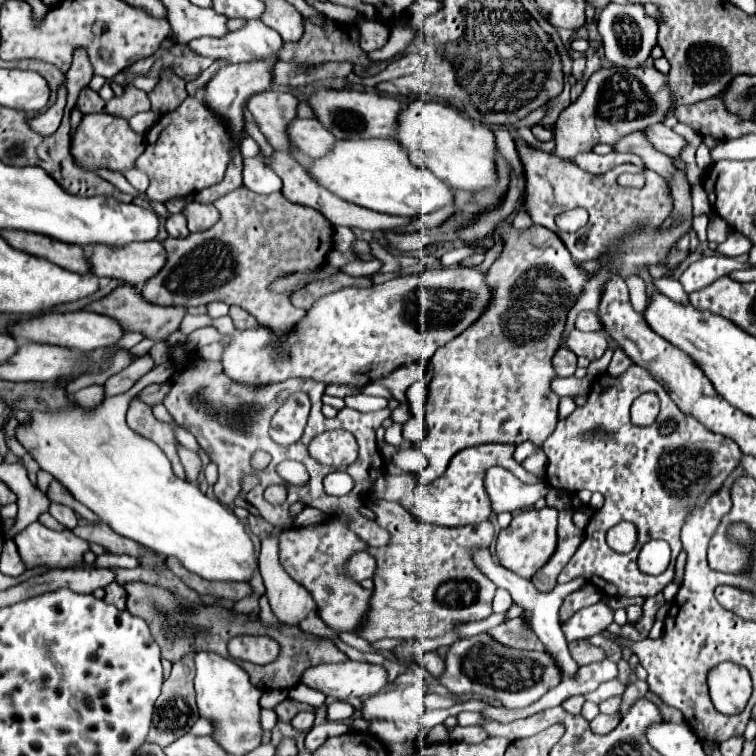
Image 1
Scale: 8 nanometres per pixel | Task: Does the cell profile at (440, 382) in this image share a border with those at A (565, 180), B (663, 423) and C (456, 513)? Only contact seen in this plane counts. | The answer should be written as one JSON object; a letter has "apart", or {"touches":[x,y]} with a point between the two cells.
{"A":{"touches":[561,240]},"B":{"touches":[551,434]},"C":{"touches":[449,462]}}

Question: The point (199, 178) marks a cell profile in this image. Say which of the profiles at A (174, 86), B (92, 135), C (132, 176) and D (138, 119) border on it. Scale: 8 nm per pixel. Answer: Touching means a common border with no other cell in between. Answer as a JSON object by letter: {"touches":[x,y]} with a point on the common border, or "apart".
{"A":{"touches":[176,107]},"B":{"touches":[143,150]},"C":{"touches":[147,175]},"D":{"touches":[152,127]}}

